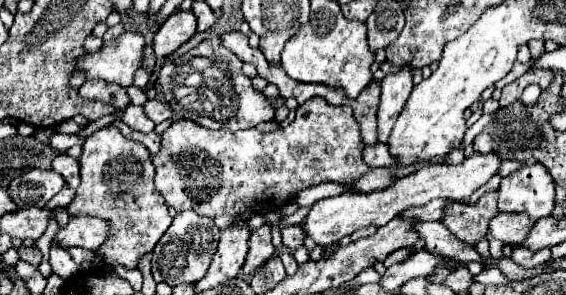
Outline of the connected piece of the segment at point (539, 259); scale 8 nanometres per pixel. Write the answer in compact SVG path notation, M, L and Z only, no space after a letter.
M516 248L510 258L522 268L534 268L534 266L540 266L550 260L550 248L544 248L538 252L532 252L528 248Z

